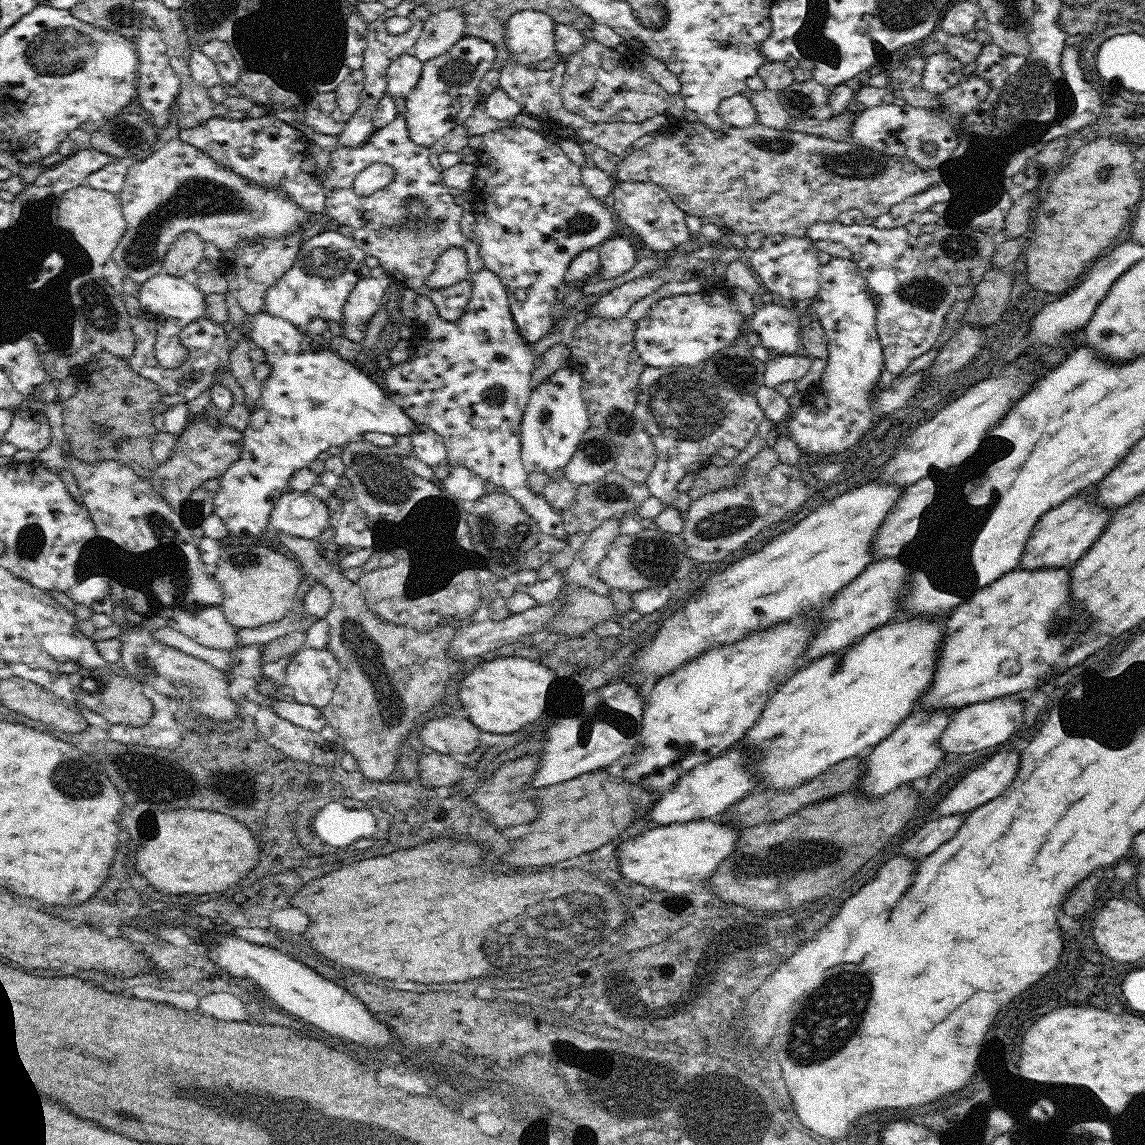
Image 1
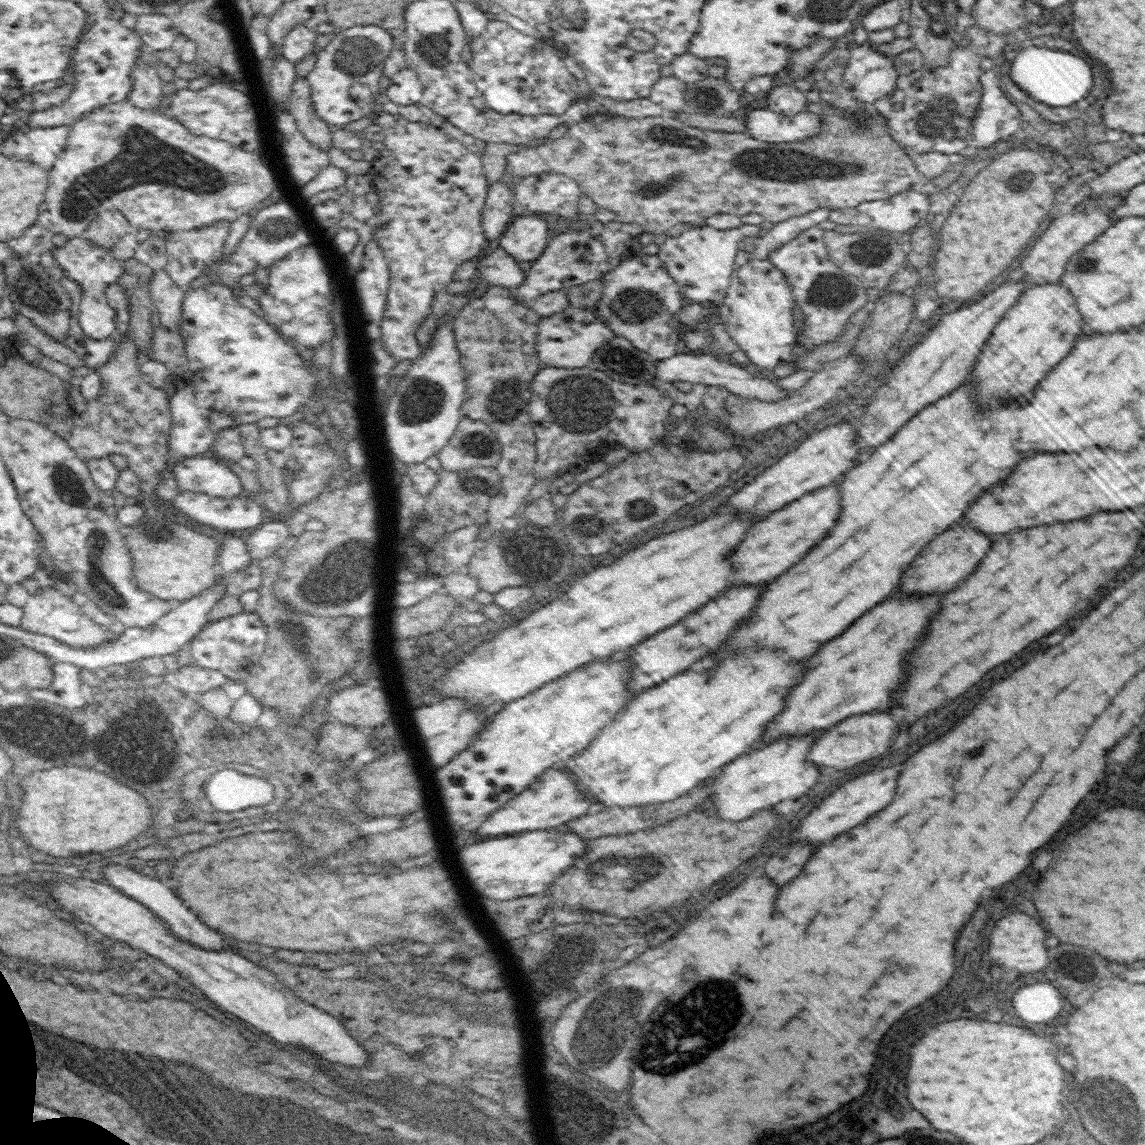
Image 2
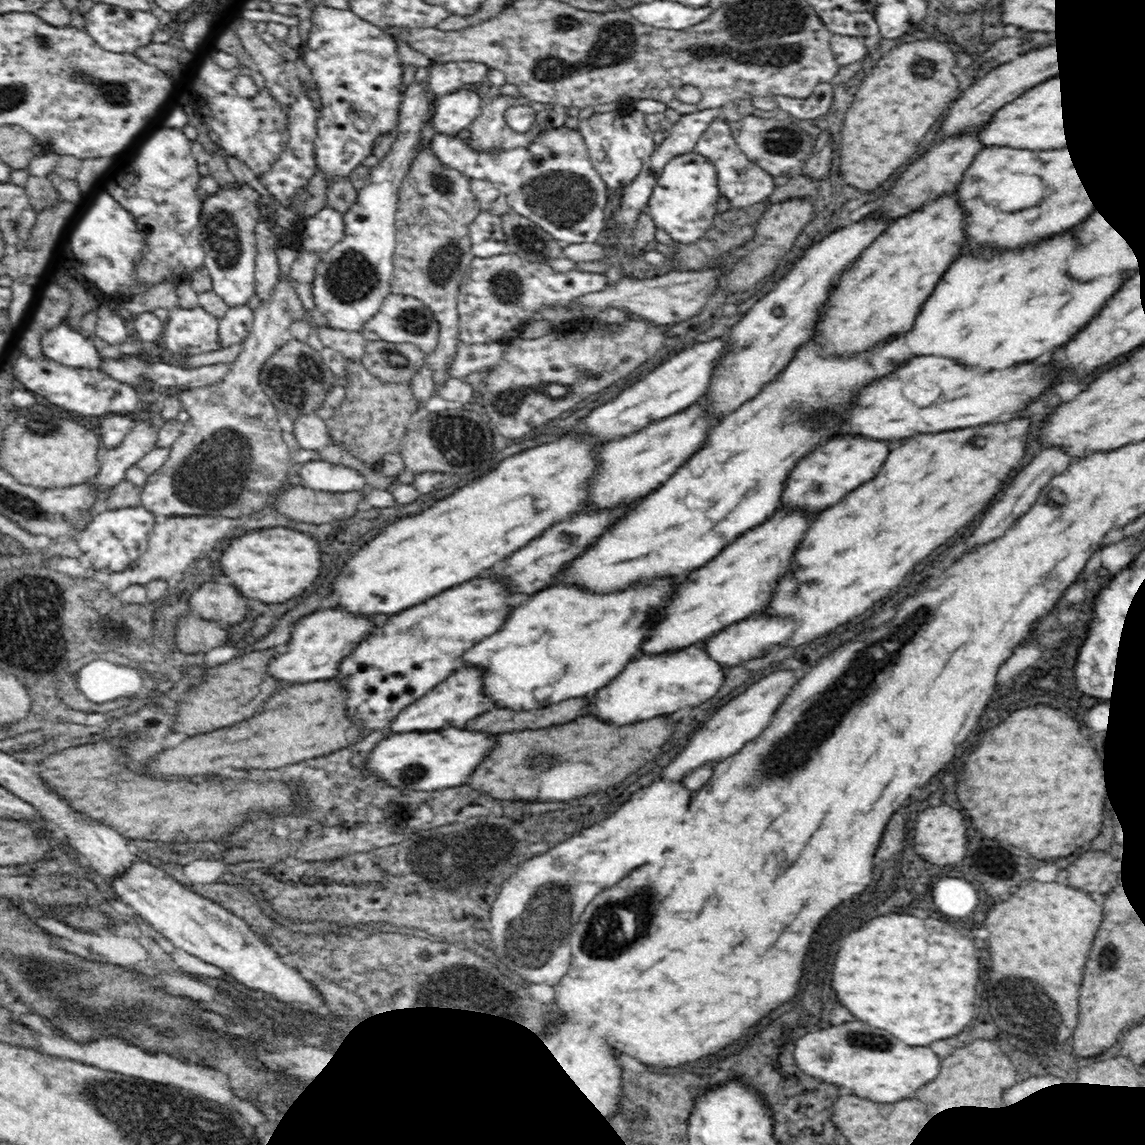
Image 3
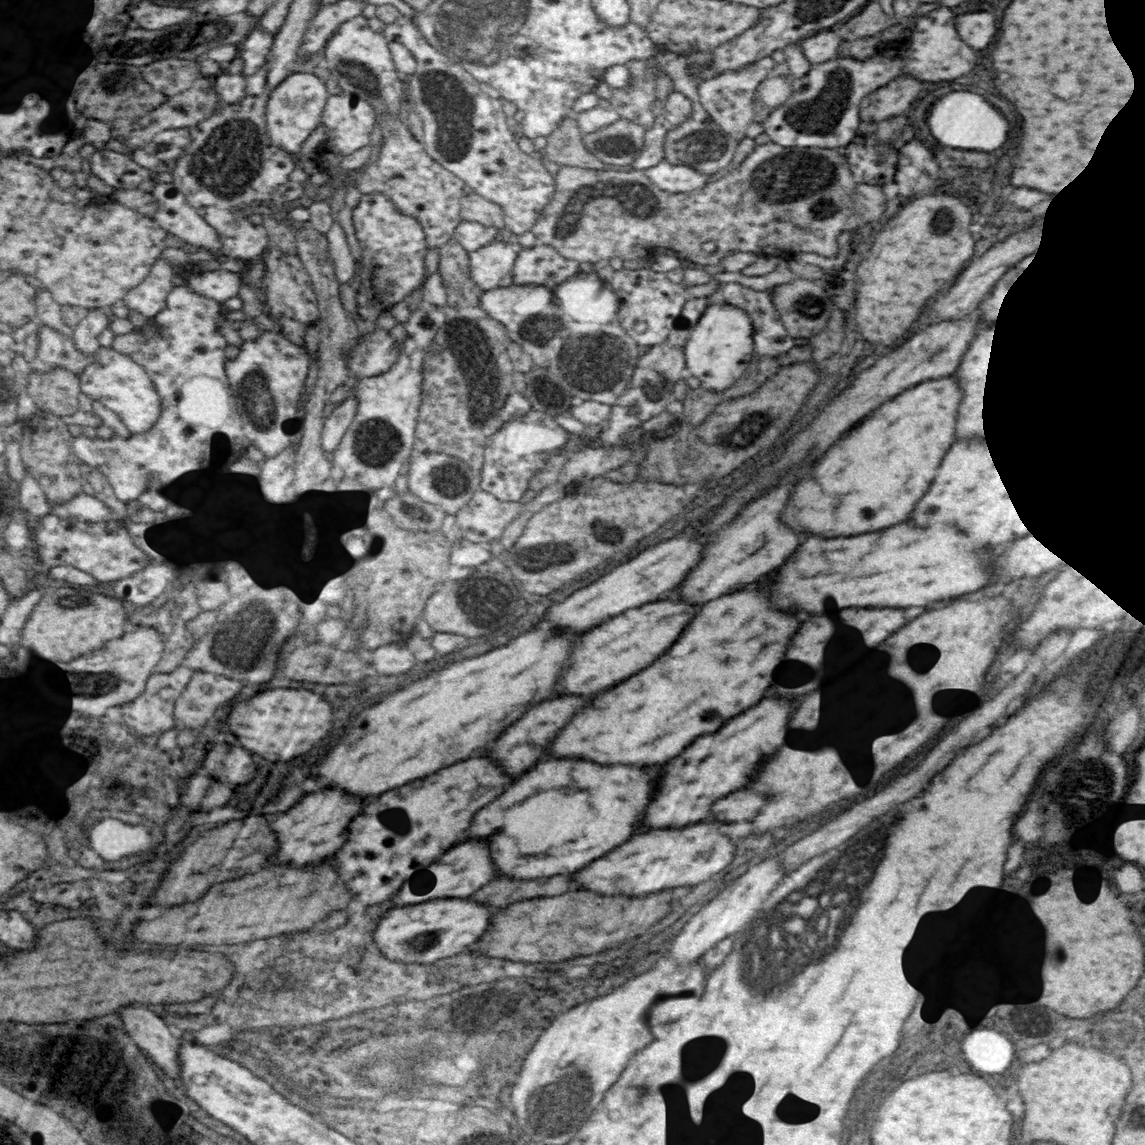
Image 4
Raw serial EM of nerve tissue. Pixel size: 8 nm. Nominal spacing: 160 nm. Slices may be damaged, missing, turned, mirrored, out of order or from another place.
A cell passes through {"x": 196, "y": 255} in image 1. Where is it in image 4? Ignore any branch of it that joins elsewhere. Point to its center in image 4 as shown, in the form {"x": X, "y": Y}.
{"x": 13, "y": 303}

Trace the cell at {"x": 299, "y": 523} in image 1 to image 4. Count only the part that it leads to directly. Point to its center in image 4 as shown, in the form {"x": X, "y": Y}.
{"x": 85, "y": 508}

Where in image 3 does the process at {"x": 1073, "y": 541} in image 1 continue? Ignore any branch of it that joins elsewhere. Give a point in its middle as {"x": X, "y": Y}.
{"x": 847, "y": 464}

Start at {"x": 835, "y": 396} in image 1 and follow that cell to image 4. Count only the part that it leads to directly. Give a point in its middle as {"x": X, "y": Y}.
{"x": 720, "y": 346}

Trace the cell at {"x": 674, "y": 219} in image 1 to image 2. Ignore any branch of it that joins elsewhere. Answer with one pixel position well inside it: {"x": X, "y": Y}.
{"x": 548, "y": 194}

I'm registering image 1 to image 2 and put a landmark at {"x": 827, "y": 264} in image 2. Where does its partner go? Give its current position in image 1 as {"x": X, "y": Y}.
{"x": 911, "y": 257}

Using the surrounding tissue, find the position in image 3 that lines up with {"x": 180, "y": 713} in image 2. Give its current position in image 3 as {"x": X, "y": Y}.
{"x": 74, "y": 610}

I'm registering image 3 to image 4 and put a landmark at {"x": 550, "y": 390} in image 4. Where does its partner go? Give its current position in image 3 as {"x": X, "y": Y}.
{"x": 518, "y": 225}

